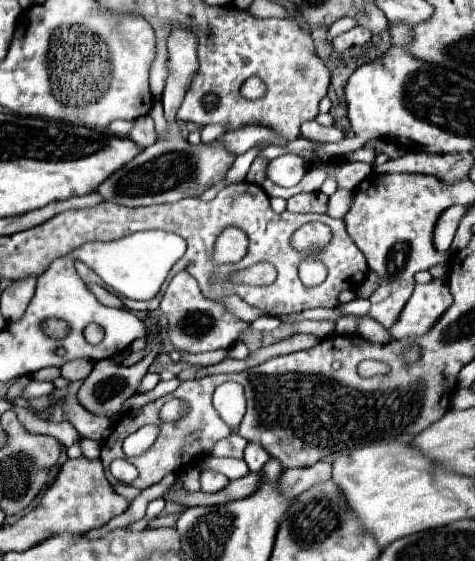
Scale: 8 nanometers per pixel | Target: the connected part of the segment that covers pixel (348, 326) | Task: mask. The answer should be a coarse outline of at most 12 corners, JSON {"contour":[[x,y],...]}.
{"contour":[[357,317],[337,321],[339,335],[357,335]]}

